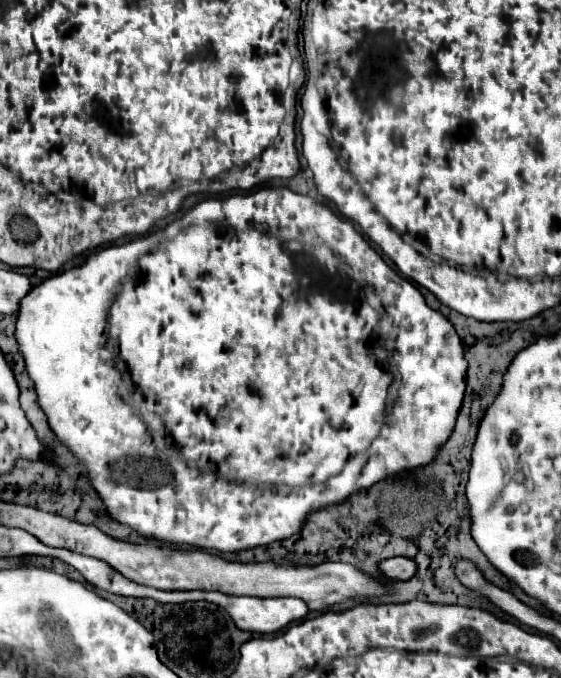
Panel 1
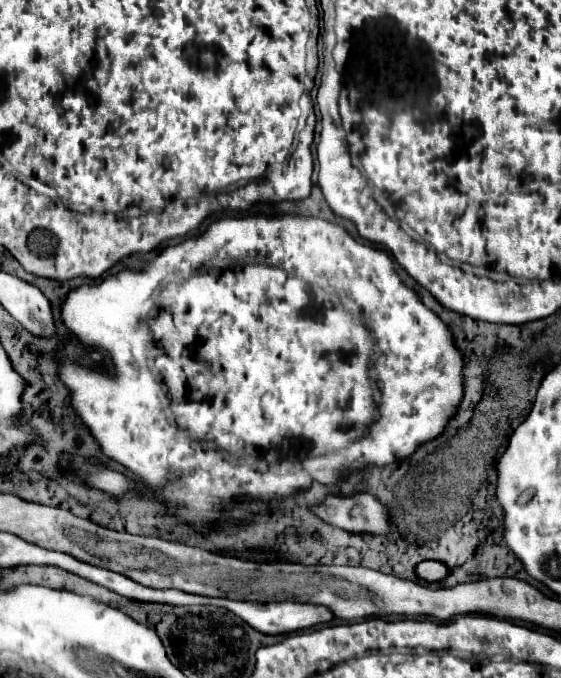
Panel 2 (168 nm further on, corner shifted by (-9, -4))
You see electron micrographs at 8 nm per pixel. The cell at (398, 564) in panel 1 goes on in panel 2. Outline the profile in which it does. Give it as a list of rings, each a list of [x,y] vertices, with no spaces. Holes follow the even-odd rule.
[[[420,562],[416,566],[416,572],[420,578],[428,580],[428,582],[438,582],[438,580],[444,580],[448,576],[448,566],[444,566],[442,562]]]

